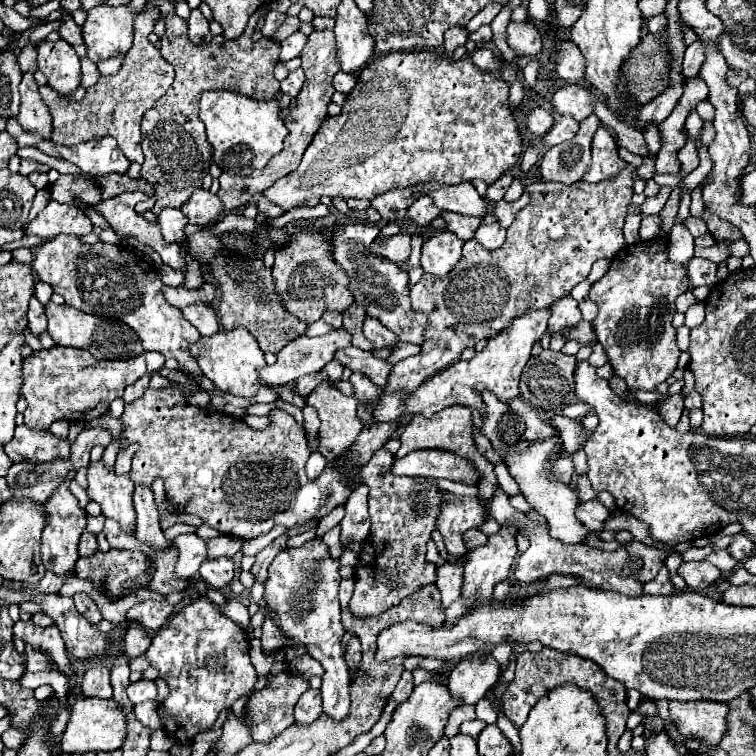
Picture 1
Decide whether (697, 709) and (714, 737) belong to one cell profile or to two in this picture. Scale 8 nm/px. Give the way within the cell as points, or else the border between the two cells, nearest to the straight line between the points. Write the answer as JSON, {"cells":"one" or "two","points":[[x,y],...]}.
{"cells":"one","points":[[701,725]]}

